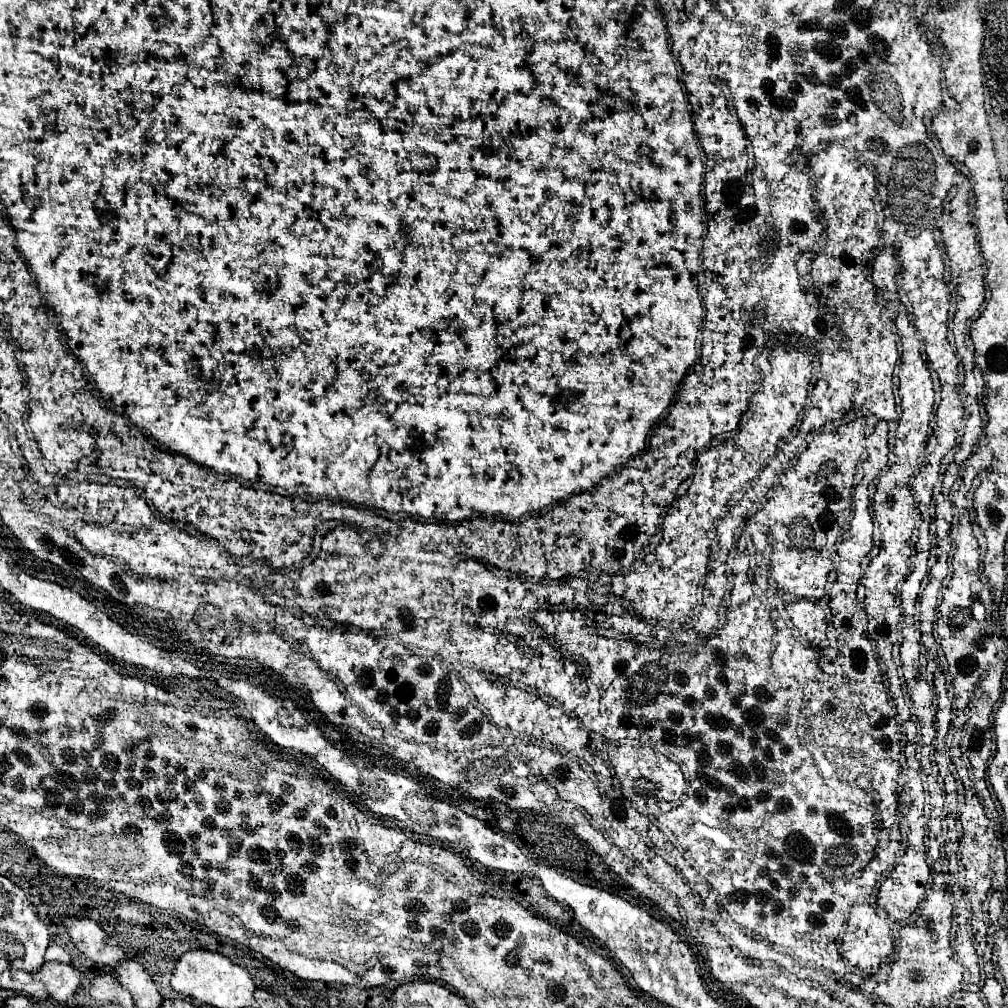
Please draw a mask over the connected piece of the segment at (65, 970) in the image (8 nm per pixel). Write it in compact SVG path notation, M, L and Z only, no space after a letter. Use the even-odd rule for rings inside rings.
M56 961L44 963L42 969L38 973L34 973L34 979L46 985L50 997L58 1005L66 1005L68 999L72 999L72 995L76 993L76 989L82 983L82 975L76 967L62 965Z

